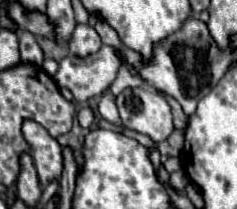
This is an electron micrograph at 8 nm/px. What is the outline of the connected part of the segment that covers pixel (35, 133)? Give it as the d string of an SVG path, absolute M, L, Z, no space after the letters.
M26 120L22 124L22 136L30 146L34 166L38 170L40 186L48 186L50 180L60 178L62 172L62 146L52 138L38 122Z

